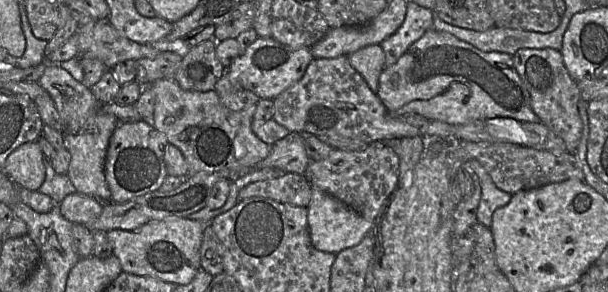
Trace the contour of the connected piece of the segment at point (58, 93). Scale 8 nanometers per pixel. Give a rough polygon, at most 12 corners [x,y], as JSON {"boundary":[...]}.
{"boundary":[[58,64],[37,83],[60,117],[76,192],[110,202],[104,165],[120,122]]}

